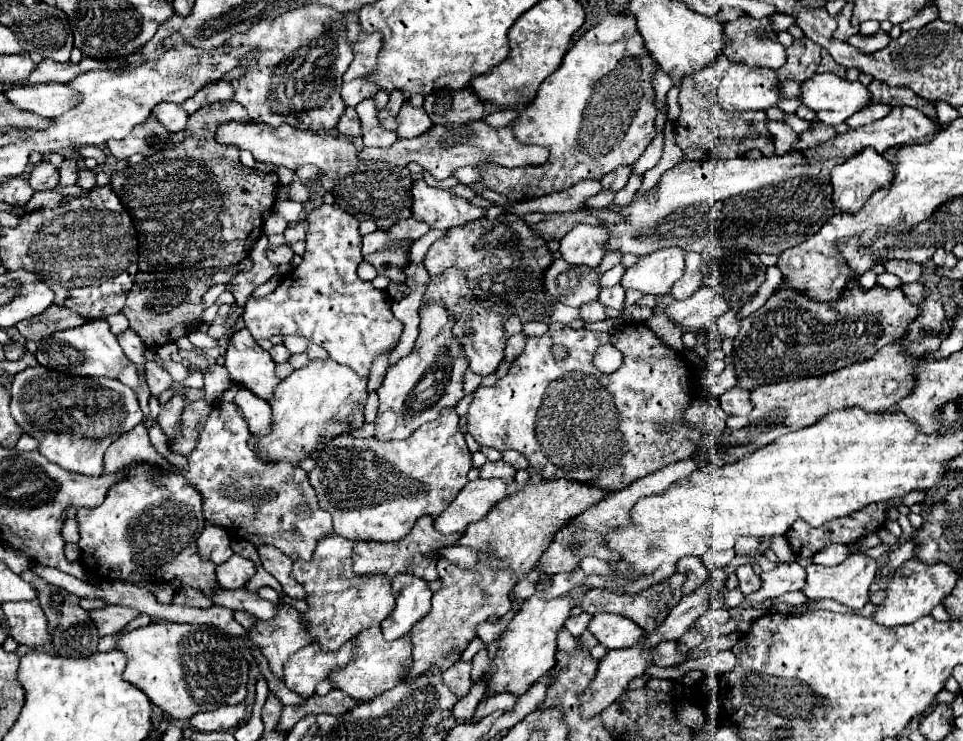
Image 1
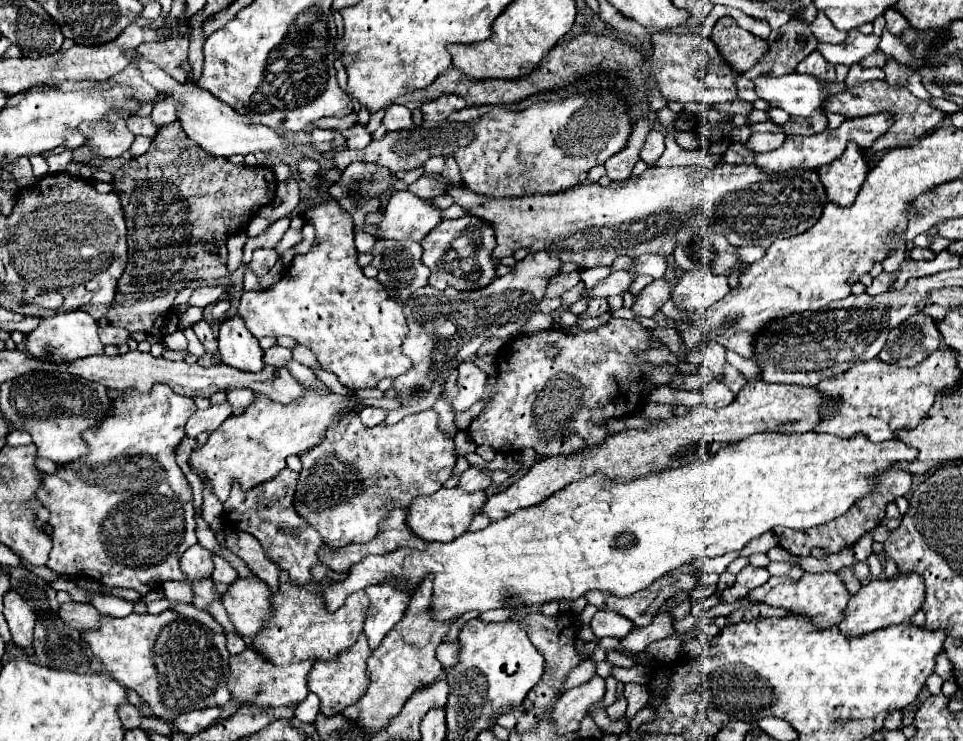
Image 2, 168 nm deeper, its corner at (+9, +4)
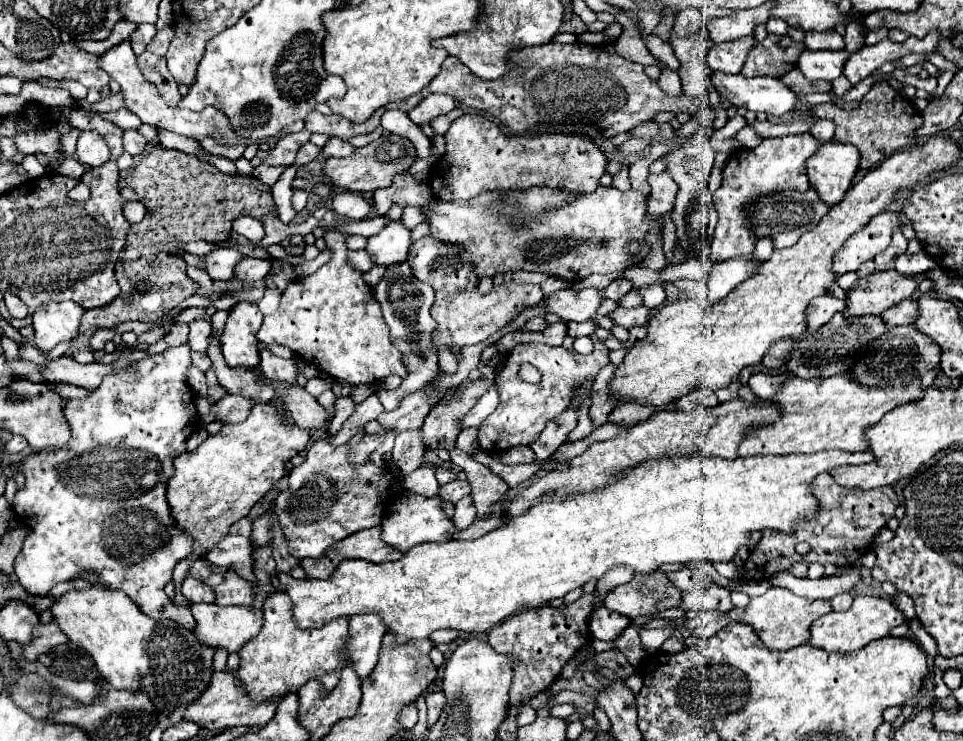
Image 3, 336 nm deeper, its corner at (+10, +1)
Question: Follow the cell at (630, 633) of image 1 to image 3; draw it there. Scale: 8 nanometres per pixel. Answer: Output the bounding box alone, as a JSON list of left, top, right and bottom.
[588,606,630,642]

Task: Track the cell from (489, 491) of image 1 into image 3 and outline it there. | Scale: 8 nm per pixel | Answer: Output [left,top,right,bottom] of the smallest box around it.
[382,494,454,552]

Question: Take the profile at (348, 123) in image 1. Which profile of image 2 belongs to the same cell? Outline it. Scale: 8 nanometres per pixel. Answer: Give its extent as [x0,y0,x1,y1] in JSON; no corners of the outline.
[311,129,345,153]

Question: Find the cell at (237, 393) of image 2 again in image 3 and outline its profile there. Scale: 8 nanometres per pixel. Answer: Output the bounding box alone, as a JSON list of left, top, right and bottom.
[206,338,272,402]

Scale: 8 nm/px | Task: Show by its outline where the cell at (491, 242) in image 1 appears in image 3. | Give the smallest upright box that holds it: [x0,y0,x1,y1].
[408,236,480,298]

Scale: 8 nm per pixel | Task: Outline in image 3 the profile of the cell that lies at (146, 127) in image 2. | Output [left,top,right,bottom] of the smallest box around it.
[124,128,146,156]

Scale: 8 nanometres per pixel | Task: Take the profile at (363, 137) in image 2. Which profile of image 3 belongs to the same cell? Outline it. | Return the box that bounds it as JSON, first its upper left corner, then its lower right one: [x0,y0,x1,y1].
[324,138,356,158]

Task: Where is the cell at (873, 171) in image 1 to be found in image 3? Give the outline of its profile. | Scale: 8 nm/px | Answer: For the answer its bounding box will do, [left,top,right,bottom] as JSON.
[806,142,858,206]

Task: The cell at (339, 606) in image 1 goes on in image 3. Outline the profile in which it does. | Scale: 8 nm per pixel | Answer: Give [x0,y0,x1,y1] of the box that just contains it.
[236,592,348,700]

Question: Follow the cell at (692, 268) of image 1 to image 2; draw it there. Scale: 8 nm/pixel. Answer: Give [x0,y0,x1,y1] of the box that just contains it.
[631,279,671,317]

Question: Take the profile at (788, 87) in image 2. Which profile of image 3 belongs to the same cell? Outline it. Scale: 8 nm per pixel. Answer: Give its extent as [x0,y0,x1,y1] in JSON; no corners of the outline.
[712,72,798,118]

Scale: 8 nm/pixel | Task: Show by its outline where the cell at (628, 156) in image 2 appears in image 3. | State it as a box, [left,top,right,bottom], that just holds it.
[612,160,630,190]

